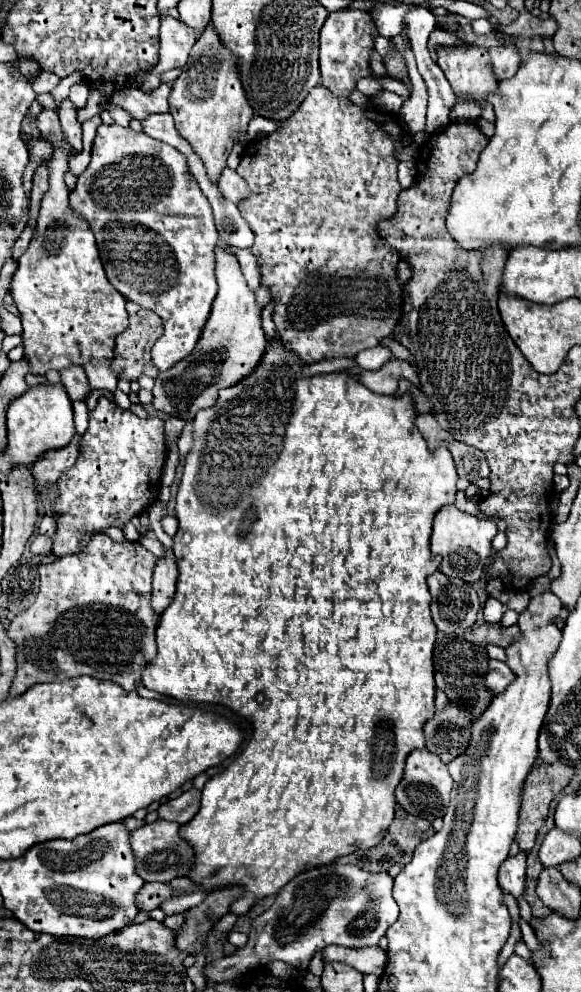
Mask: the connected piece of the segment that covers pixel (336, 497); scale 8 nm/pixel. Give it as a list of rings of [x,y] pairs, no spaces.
[[[274,338],[262,358],[262,364],[258,366],[258,370],[254,370],[254,374],[250,374],[250,378],[238,382],[238,386],[232,388],[224,388],[218,394],[218,402],[214,408],[210,410],[200,410],[194,418],[194,448],[192,452],[186,456],[186,466],[184,466],[184,476],[176,494],[176,518],[178,518],[178,532],[174,536],[174,556],[176,556],[176,564],[178,564],[178,584],[176,584],[176,596],[174,602],[170,604],[170,608],[162,614],[158,628],[156,628],[156,644],[158,644],[158,654],[156,658],[146,666],[146,670],[142,672],[142,682],[146,688],[160,692],[164,696],[176,698],[180,702],[208,702],[208,704],[222,704],[226,708],[230,708],[232,712],[236,712],[240,718],[248,720],[248,724],[252,726],[252,738],[246,744],[246,748],[230,762],[230,766],[222,772],[216,774],[214,780],[208,780],[208,784],[202,790],[202,806],[198,810],[198,814],[184,826],[180,826],[180,836],[190,842],[188,846],[194,850],[194,864],[188,870],[186,878],[190,878],[196,886],[204,888],[204,890],[214,890],[214,888],[230,888],[230,886],[238,886],[244,888],[244,894],[234,900],[230,904],[230,912],[236,916],[244,916],[258,900],[266,898],[266,896],[274,896],[278,894],[294,876],[298,876],[300,872],[314,868],[314,866],[322,866],[322,864],[330,864],[340,856],[346,856],[358,848],[374,848],[378,846],[386,832],[388,826],[394,820],[394,810],[396,810],[396,796],[394,796],[394,788],[400,784],[402,774],[404,774],[404,762],[406,756],[412,750],[422,750],[424,748],[424,734],[422,734],[422,726],[426,724],[426,720],[434,714],[434,694],[436,694],[436,686],[434,686],[434,666],[432,666],[432,650],[434,650],[434,640],[436,640],[436,626],[432,622],[430,616],[430,602],[432,596],[428,592],[426,586],[426,576],[430,576],[432,572],[438,570],[440,560],[432,560],[430,554],[430,534],[432,534],[432,520],[436,516],[436,512],[446,506],[446,504],[454,504],[454,496],[456,496],[456,466],[454,460],[450,456],[450,452],[446,452],[446,448],[438,448],[434,454],[428,450],[420,430],[414,426],[414,418],[416,418],[416,410],[412,404],[410,394],[404,394],[402,398],[394,398],[394,396],[378,396],[374,392],[370,392],[362,382],[352,380],[350,376],[342,374],[342,372],[334,372],[334,374],[322,374],[322,376],[314,376],[314,378],[304,378],[302,376],[302,360],[296,358],[296,354],[288,352],[282,342],[278,338]]]

